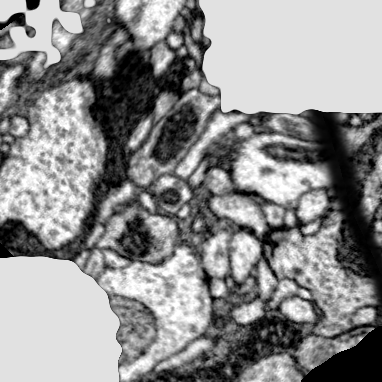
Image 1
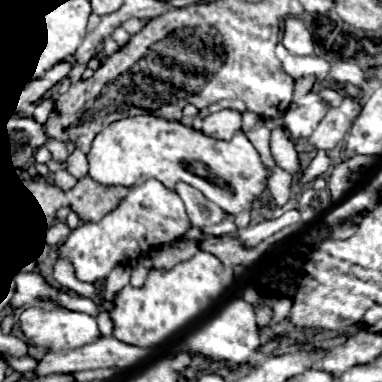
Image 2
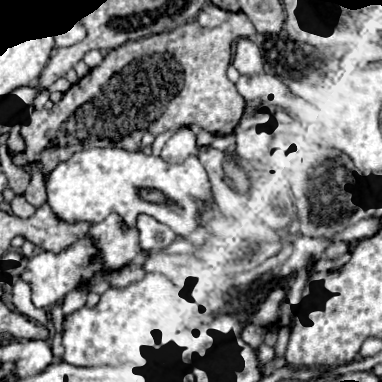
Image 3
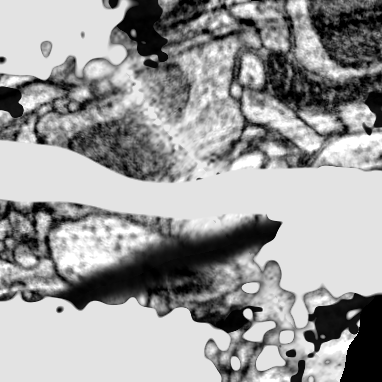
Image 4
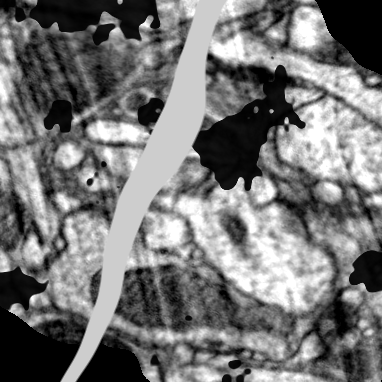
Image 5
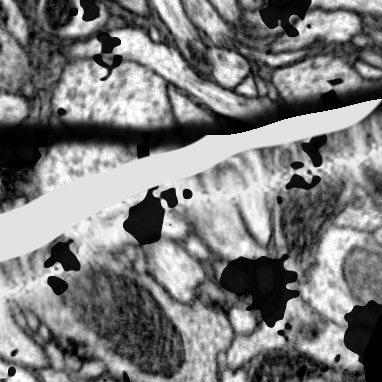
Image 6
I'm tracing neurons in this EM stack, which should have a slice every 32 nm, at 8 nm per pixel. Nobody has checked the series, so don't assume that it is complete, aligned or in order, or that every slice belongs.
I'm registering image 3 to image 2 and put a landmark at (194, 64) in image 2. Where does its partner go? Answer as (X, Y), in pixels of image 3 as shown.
(152, 92)

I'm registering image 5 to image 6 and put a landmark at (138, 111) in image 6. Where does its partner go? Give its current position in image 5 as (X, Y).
(314, 131)

